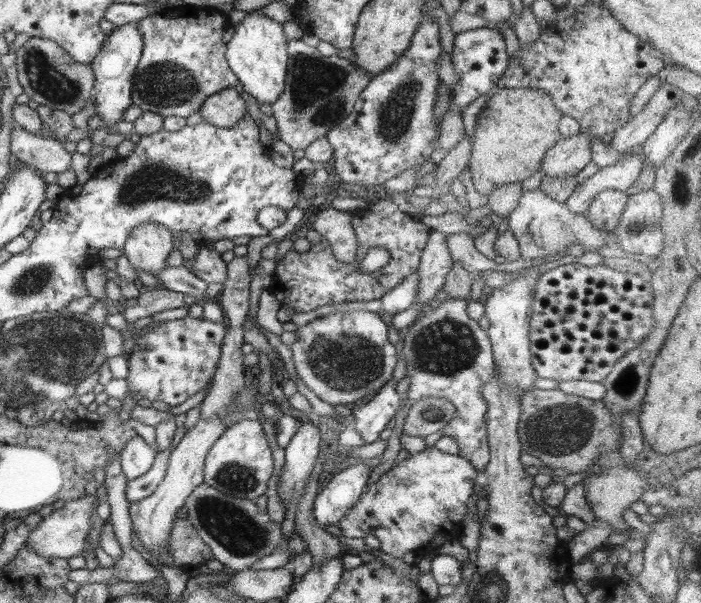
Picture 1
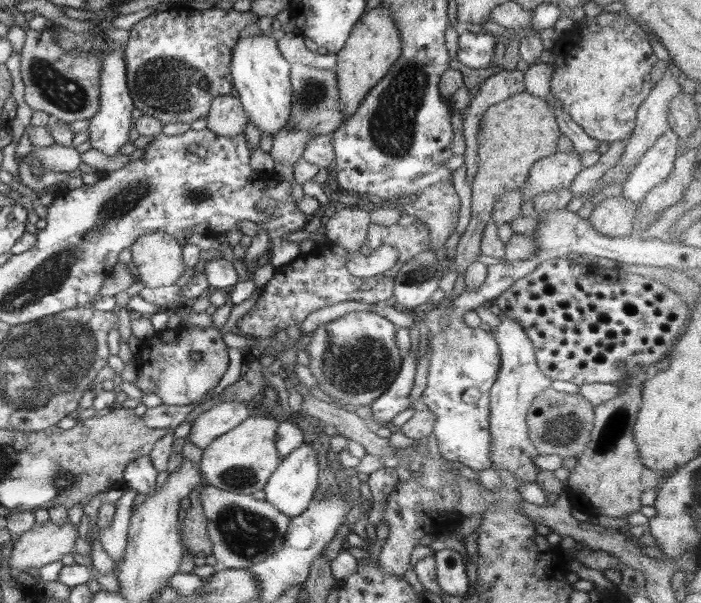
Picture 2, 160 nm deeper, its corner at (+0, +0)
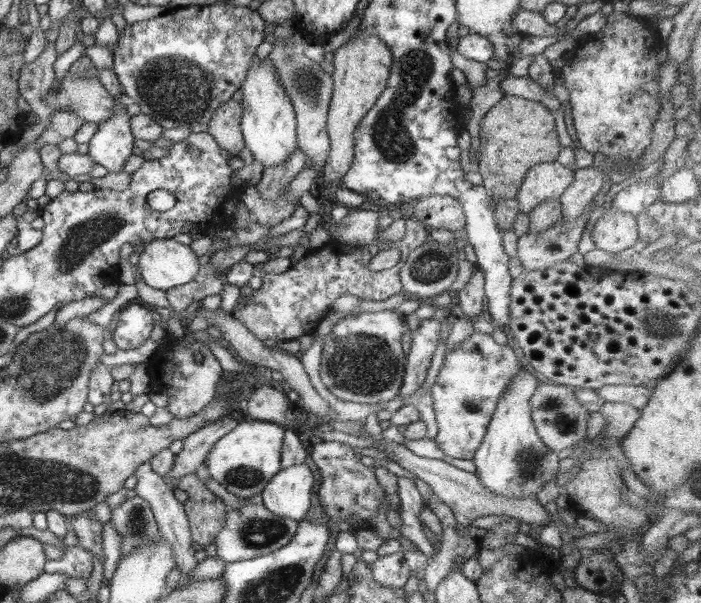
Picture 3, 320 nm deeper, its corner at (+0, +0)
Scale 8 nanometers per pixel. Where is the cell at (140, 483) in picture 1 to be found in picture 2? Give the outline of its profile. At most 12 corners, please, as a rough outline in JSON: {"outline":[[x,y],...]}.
{"outline":[[132,489],[116,502],[109,527],[99,529],[102,548],[119,562],[127,547],[131,512]]}

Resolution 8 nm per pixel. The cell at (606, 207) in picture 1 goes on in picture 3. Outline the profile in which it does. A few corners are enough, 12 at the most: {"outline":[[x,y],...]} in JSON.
{"outline":[[611,207],[590,234],[600,250],[638,242],[637,218]]}

